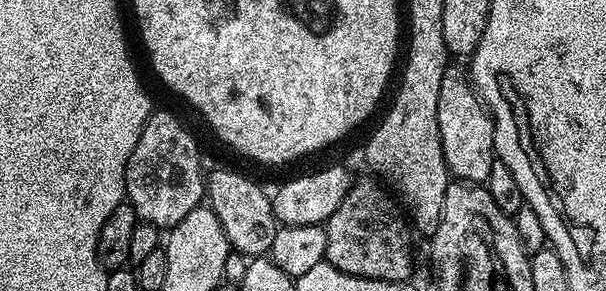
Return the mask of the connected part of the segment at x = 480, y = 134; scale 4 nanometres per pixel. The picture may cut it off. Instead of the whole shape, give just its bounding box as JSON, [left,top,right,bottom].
[438,63,498,182]

